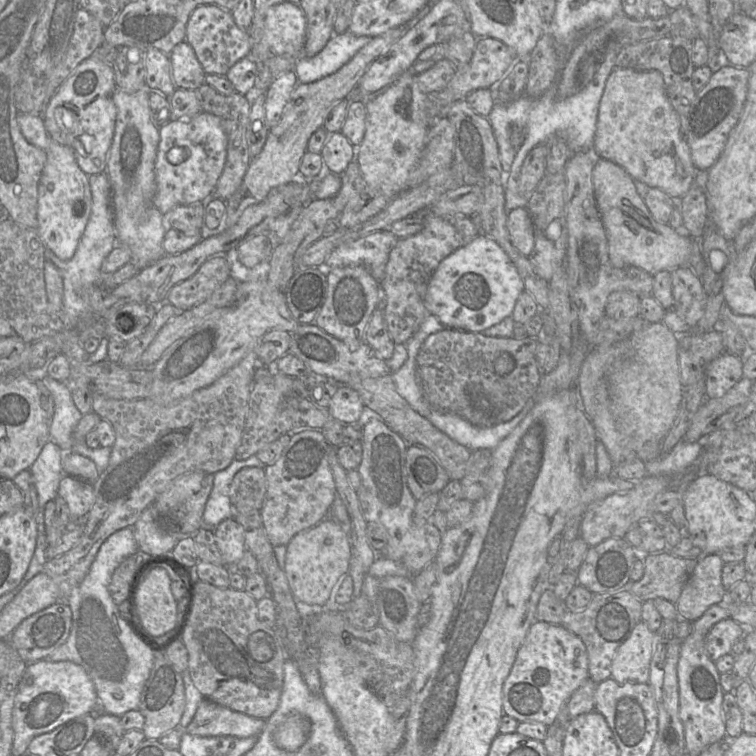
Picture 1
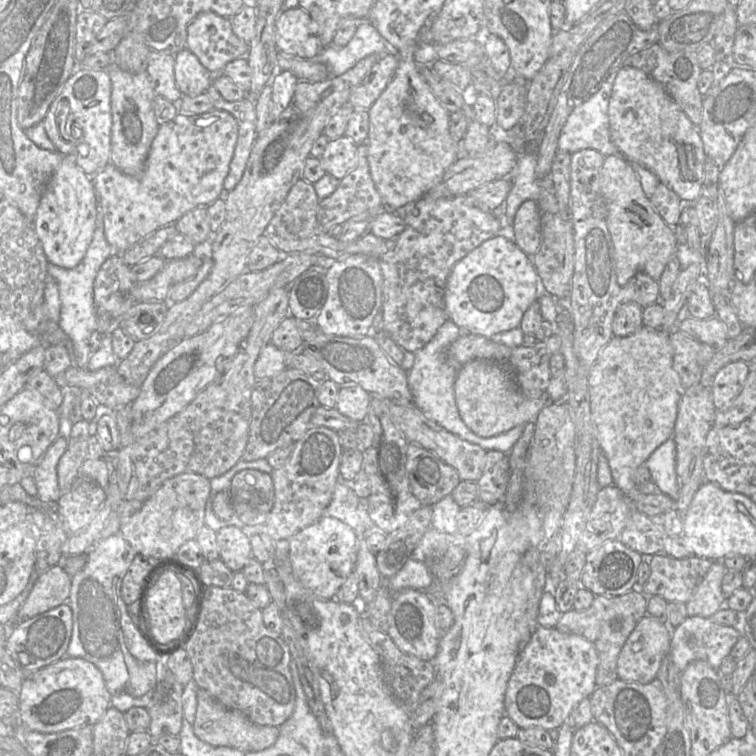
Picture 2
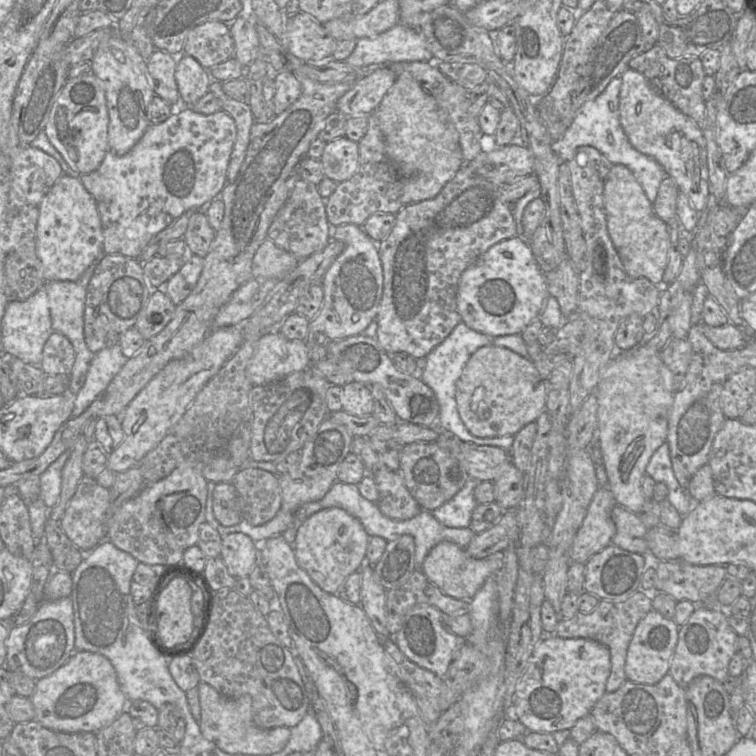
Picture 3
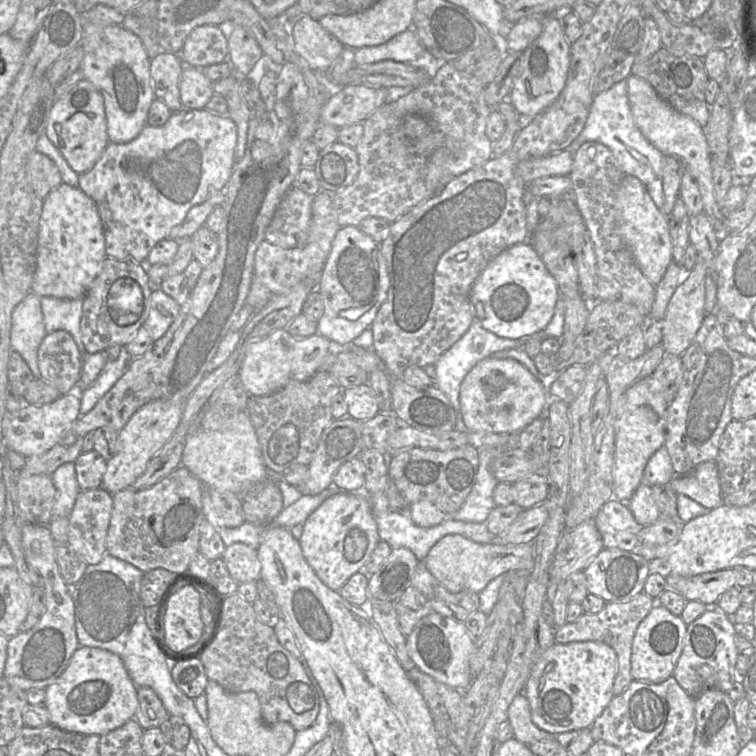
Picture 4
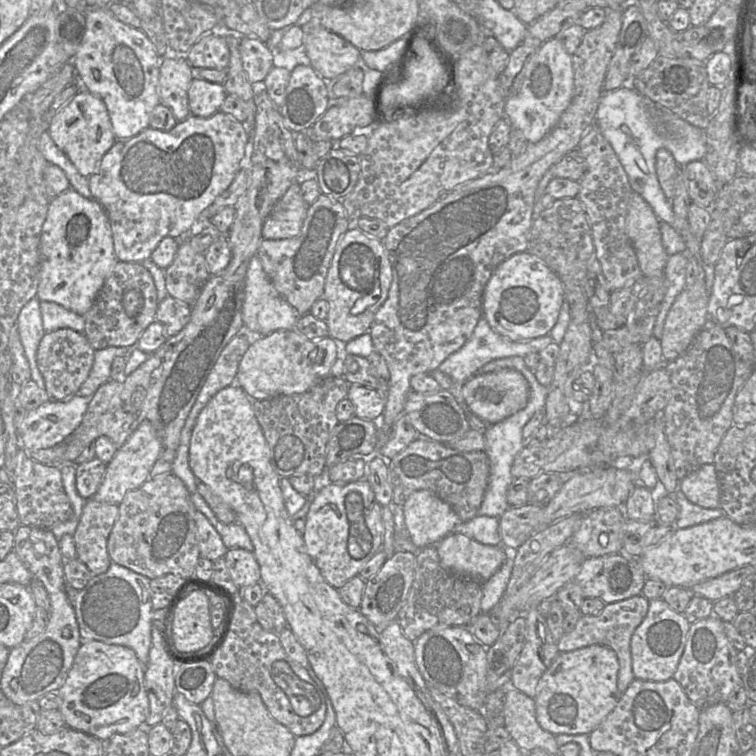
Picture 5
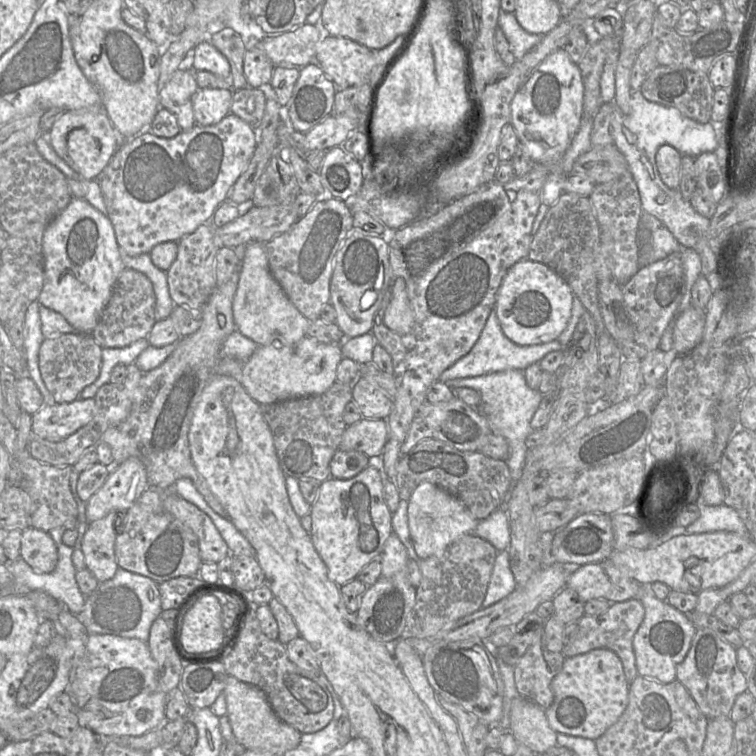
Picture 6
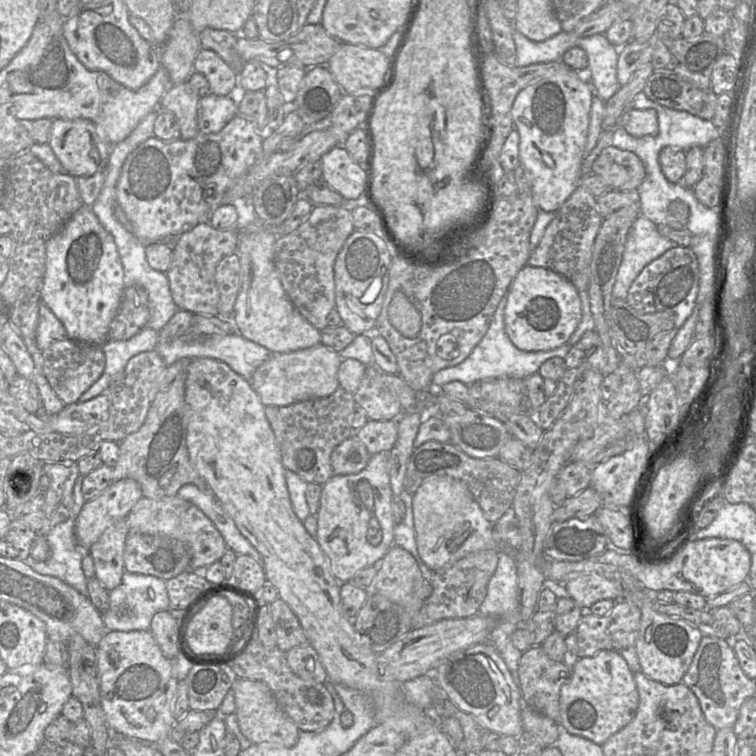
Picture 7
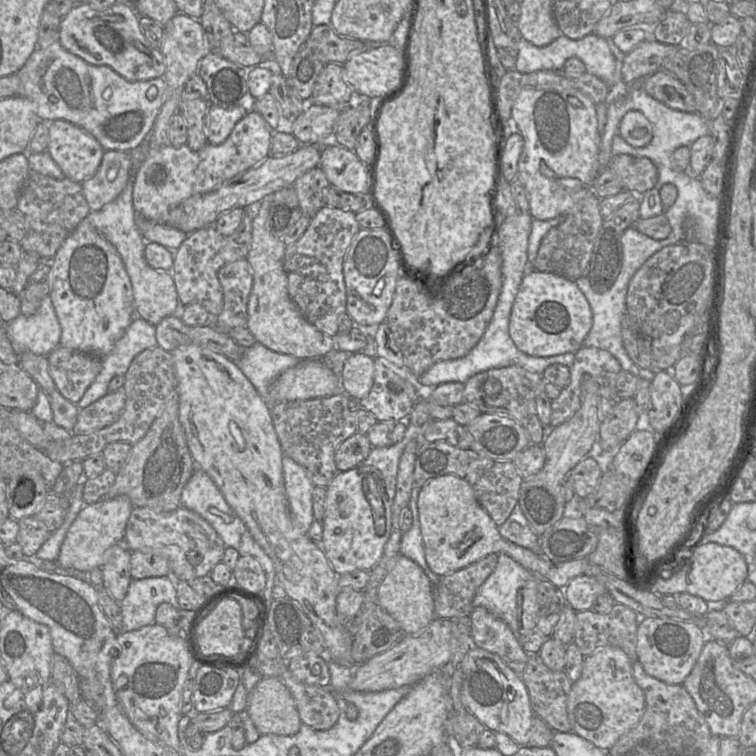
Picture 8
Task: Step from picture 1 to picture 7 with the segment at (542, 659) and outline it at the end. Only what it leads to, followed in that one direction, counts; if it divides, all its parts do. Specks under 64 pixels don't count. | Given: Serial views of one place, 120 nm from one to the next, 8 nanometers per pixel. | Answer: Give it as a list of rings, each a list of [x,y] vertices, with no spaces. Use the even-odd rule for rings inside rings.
[[[601,650],[591,657],[579,658],[571,670],[569,680],[561,687],[559,726],[573,735],[582,736],[602,746],[610,736],[632,721],[638,705],[637,686],[625,659],[616,651]]]

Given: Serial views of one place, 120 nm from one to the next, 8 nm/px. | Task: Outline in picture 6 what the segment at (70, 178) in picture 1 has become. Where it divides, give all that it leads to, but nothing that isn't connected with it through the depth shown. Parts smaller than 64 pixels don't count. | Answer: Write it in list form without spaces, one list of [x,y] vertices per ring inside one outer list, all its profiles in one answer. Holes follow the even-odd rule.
[[[83,198],[71,200],[69,205],[45,229],[43,236],[45,280],[37,302],[64,316],[79,333],[89,333],[97,325],[113,287],[124,269],[120,249],[112,223]]]

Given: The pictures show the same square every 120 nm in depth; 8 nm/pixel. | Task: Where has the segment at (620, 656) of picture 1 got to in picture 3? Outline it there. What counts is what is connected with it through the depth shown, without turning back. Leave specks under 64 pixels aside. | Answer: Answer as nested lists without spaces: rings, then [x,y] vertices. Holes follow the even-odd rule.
[[[653,609],[648,612],[638,623],[628,647],[625,662],[627,680],[654,685],[669,673],[672,656],[678,642],[679,628],[674,619],[666,618]]]

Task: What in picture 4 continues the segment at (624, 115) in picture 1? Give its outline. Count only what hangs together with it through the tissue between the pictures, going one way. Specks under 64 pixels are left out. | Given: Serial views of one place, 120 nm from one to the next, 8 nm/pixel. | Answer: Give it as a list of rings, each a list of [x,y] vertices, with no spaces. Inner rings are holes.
[[[631,74],[627,78],[627,90],[635,125],[661,153],[676,157],[682,162],[683,169],[688,171],[698,185],[703,203],[703,213],[711,222],[713,229],[719,231],[717,240],[722,241],[729,235],[729,232],[724,225],[724,215],[715,201],[711,160],[703,129],[693,119],[679,113],[662,99],[646,80]]]

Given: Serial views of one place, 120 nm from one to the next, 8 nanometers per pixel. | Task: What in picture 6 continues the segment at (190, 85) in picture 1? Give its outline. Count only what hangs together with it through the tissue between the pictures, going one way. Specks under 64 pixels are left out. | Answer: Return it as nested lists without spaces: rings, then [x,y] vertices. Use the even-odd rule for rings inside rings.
[[[198,88],[192,96],[196,124],[215,125],[231,113],[230,106],[234,91],[227,88]]]

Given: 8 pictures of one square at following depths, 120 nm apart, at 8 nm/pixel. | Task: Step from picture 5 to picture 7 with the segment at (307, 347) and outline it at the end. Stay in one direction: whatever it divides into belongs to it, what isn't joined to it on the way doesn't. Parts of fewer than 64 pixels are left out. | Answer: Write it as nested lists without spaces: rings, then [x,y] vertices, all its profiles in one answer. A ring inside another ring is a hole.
[[[322,343],[311,348],[287,353],[272,353],[260,365],[249,381],[264,406],[284,407],[306,400],[326,398],[340,386],[338,370],[342,359],[339,353]]]

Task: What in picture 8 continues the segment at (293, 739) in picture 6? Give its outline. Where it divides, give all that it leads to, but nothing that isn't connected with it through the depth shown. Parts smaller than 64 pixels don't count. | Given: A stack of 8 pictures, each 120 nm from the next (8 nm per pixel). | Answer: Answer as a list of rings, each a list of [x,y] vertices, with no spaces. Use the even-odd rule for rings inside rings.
[[[263,677],[249,691],[245,709],[261,735],[293,736],[302,722],[294,698],[277,677]]]

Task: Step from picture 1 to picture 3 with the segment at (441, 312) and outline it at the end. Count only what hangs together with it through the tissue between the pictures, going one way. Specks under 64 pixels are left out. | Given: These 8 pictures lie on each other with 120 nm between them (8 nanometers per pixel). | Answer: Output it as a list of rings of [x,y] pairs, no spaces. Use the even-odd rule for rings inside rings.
[[[516,235],[490,247],[462,273],[458,283],[457,308],[463,323],[490,337],[522,334],[533,320],[540,318],[548,297],[545,276],[536,263],[529,242]]]

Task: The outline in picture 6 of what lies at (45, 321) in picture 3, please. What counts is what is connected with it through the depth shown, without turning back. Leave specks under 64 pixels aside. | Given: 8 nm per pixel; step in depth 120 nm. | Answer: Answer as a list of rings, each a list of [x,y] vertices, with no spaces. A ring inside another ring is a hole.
[[[34,301],[29,304],[24,321],[24,349],[26,354],[26,374],[34,381],[43,396],[45,405],[56,404],[54,397],[47,389],[39,370],[39,350],[44,337],[41,330],[39,314],[40,304]]]

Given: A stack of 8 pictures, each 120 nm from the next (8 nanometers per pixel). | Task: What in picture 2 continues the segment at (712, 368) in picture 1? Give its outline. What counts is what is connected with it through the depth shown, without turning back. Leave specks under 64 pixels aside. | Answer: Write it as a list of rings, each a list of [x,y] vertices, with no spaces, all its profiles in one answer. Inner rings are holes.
[[[736,361],[723,366],[715,375],[711,386],[716,410],[725,410],[740,394],[750,372],[750,363]]]

